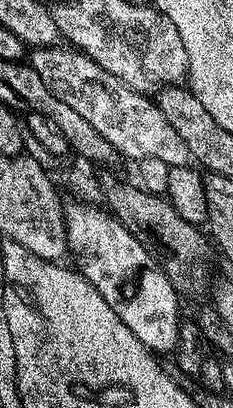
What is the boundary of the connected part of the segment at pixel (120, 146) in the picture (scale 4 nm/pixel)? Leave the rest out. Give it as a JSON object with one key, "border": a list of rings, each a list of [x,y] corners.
{"border":[[[64,44],[41,46],[30,54],[30,65],[38,76],[42,76],[42,84],[75,108],[77,112],[94,124],[94,129],[115,148],[121,159],[132,158],[136,162],[149,159],[161,159],[170,167],[189,165],[192,153],[186,148],[186,140],[174,132],[170,120],[162,116],[159,105],[149,95],[140,94],[130,89],[118,76],[110,76],[106,68],[94,64],[85,54]]]}

